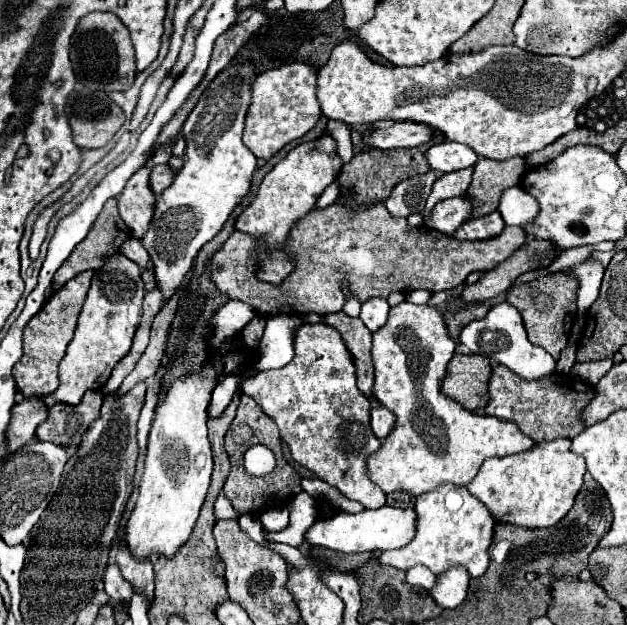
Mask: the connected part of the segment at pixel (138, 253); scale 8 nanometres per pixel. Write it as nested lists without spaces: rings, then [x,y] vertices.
[[[137,237],[127,239],[127,241],[121,245],[121,253],[123,253],[125,257],[129,257],[131,261],[135,261],[143,271],[149,267],[149,255],[147,255],[141,239],[137,239]]]

